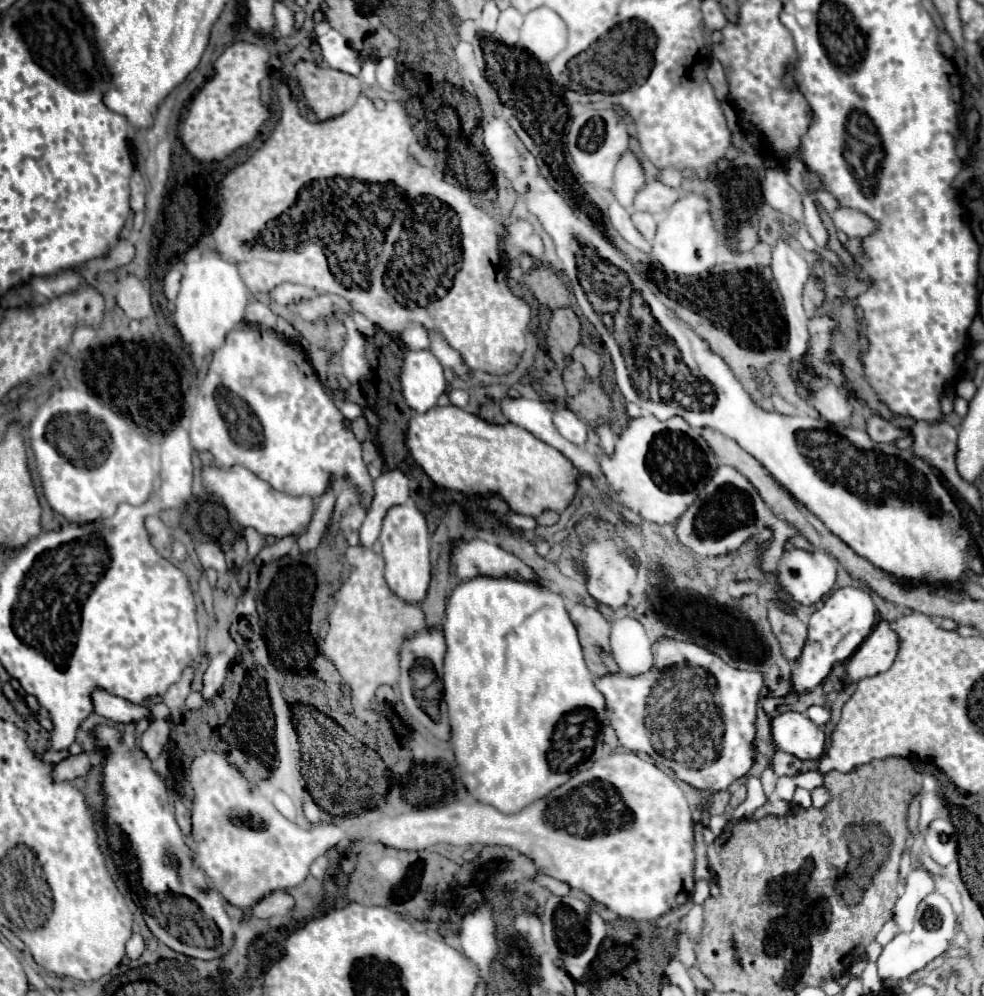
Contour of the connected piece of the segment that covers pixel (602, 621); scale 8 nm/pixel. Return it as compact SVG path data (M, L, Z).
M573 605L569 609L569 615L577 627L585 661L591 673L595 677L617 673L617 663L613 661L611 647L609 647L611 623L597 609L587 605Z

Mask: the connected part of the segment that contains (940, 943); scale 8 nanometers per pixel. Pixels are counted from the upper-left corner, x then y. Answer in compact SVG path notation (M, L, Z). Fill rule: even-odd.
M933 893L933 895L927 895L921 903L919 903L919 909L917 909L917 915L915 915L915 927L909 931L909 933L899 933L895 935L889 945L883 947L883 953L879 955L879 977L881 979L903 979L919 969L923 969L927 963L931 963L935 957L943 955L955 935L953 931L955 927L955 915L953 915L953 909L951 909L951 903L939 895L939 893Z

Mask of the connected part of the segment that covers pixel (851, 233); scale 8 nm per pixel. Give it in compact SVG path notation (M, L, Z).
M837 207L829 213L835 227L843 231L847 237L867 237L875 231L875 221L863 215L861 211L849 209L849 207Z

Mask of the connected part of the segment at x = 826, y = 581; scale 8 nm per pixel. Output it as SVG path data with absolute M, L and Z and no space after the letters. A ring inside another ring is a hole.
M787 549L783 551L783 557L779 561L777 573L775 573L775 583L779 589L787 595L791 595L793 601L799 605L815 605L821 601L825 595L835 585L835 575L837 575L837 559L821 553L821 551L801 551L801 549Z

